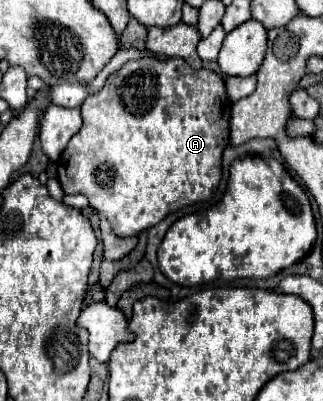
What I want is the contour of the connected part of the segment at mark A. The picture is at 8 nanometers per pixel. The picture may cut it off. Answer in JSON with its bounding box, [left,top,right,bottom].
[58,58,230,236]

